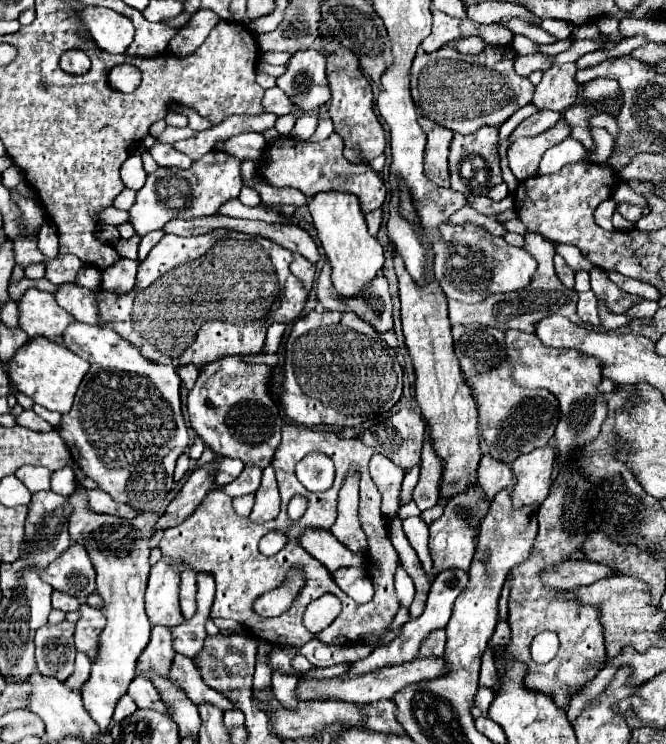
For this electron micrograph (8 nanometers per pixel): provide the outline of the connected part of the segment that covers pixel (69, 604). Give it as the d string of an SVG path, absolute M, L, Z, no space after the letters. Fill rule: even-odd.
M58 591L52 593L52 607L54 607L54 609L74 611L74 609L78 609L78 605L80 605L78 599L74 599L74 597L66 595L66 593L58 593Z

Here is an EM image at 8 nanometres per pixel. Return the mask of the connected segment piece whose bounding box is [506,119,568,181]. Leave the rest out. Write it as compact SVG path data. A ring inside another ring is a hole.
M560 119L560 123L548 129L546 133L540 133L536 137L518 137L516 141L512 141L506 155L508 155L508 163L516 179L524 181L536 175L542 155L550 147L564 141L566 137L568 137L568 129L566 129L566 123Z

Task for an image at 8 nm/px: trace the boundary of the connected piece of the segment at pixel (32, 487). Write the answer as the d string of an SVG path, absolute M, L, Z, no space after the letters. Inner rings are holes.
M24 465L14 473L30 493L38 493L38 491L50 491L50 475L52 471L46 467L32 467L32 465Z

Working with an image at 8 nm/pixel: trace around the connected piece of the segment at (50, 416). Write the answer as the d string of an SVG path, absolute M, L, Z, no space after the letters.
M35 404L33 406L33 410L35 411L35 413L37 415L42 417L42 419L44 419L44 421L48 421L48 423L50 423L50 425L52 425L52 427L56 427L56 425L58 425L58 423L60 423L62 415L58 412L48 411L48 409L46 409L38 404Z

